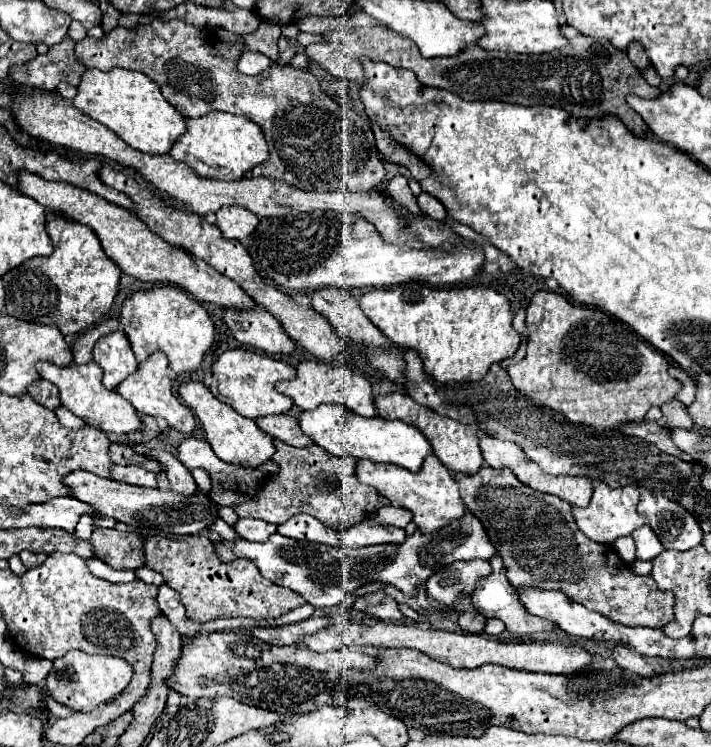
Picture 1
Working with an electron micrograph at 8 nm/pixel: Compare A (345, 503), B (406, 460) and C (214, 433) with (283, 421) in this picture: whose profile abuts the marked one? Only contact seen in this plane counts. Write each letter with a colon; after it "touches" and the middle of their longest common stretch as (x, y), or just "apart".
A: touches (292, 445)
B: touches (304, 433)
C: touches (262, 430)

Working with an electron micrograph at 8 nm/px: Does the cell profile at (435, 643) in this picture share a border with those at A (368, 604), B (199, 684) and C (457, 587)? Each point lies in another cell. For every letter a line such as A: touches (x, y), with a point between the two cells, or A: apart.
A: touches (390, 620)
B: touches (328, 650)
C: apart

